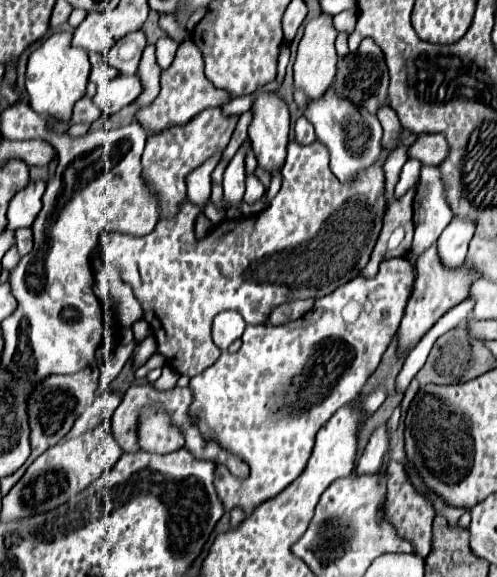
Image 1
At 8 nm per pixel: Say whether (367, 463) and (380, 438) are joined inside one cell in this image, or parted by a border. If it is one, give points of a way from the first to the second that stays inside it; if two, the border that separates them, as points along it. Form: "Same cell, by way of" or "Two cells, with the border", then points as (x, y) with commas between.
Same cell, by way of (377, 452)

